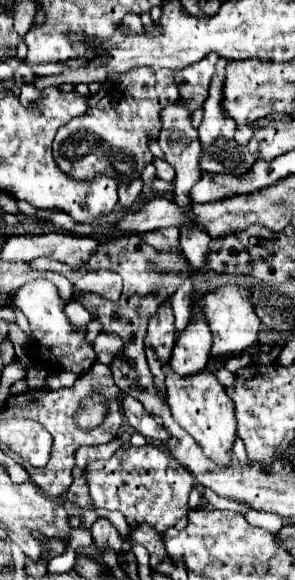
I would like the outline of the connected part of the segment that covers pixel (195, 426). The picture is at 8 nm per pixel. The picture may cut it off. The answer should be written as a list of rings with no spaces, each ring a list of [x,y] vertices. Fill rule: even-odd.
[[[164,365],[166,371],[166,397],[168,407],[172,411],[174,421],[188,431],[194,441],[202,447],[206,457],[210,457],[218,465],[230,465],[230,451],[236,441],[236,417],[234,417],[234,405],[232,399],[226,395],[226,389],[216,381],[216,377],[204,369],[198,375],[192,377],[180,377],[176,375],[170,365]]]

